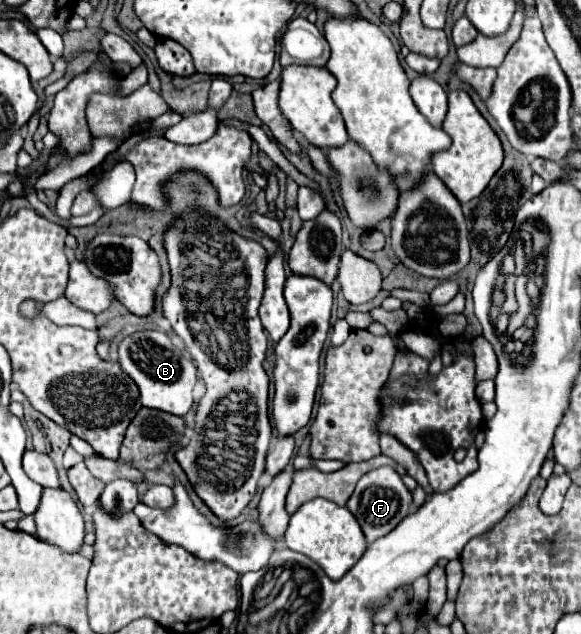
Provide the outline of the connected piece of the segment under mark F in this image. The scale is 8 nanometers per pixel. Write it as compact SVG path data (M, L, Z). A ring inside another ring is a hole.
M378 467L374 471L366 473L358 481L358 485L356 485L352 497L348 499L346 507L358 519L358 523L360 523L364 535L366 535L366 541L372 543L378 537L384 537L386 533L390 533L412 511L412 493L404 485L402 477L394 471L394 467Z

